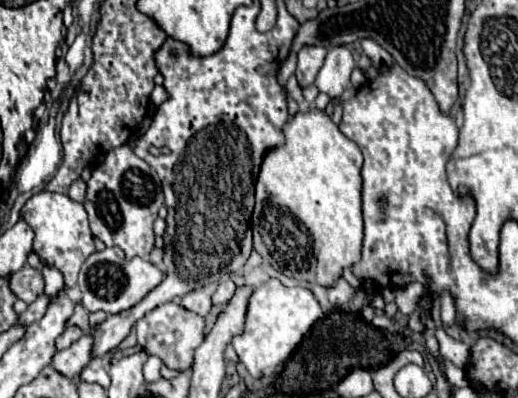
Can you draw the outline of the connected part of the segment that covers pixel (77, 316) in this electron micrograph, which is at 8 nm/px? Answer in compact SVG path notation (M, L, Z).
M77 304L77 306L75 306L75 312L73 312L73 316L69 318L69 324L79 326L79 328L83 330L83 334L91 334L91 326L89 326L89 312L87 312L81 304Z

